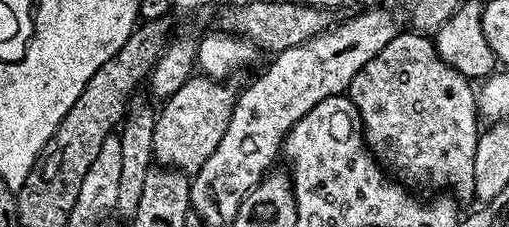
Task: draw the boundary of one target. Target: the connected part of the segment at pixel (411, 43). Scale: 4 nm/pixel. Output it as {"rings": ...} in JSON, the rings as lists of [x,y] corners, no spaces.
{"rings":[[[400,31],[377,58],[365,62],[349,95],[359,111],[367,147],[380,161],[387,160],[386,167],[404,185],[452,188],[460,201],[475,200],[473,158],[481,131],[477,92],[472,81],[437,54],[430,35]]]}

